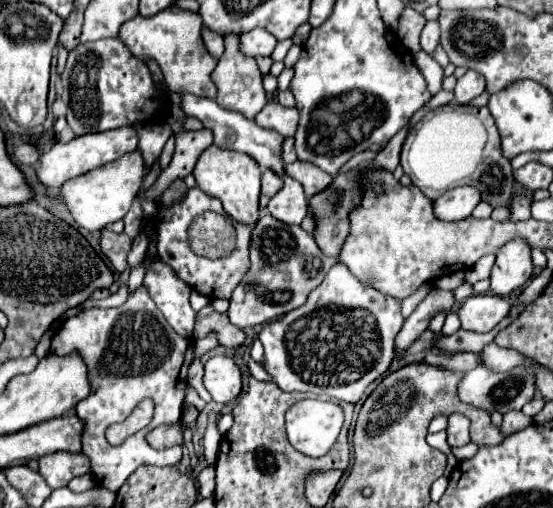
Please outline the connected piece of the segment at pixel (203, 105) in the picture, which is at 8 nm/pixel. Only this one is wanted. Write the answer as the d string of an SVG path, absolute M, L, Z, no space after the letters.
M182 93L180 95L180 107L188 117L200 119L204 123L204 127L214 131L214 145L224 147L224 149L232 149L232 151L248 153L262 167L270 167L278 175L282 175L282 159L280 159L282 135L276 135L274 131L264 131L262 127L256 127L256 123L252 119L246 119L236 111L228 111L228 109L218 107L218 103L214 99L204 99L204 97L196 97L196 95L190 95L190 93Z

